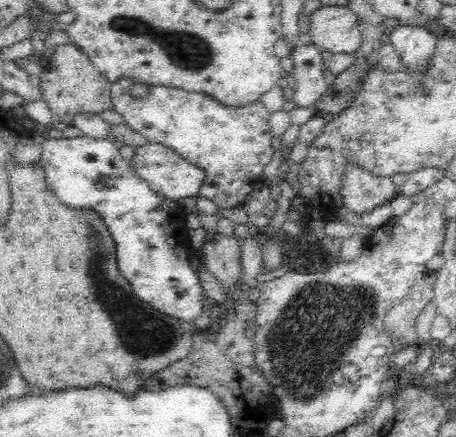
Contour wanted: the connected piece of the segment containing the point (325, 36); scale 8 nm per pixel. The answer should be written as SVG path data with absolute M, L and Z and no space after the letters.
M322 5L309 14L311 42L332 54L350 54L363 41L359 18L346 5Z

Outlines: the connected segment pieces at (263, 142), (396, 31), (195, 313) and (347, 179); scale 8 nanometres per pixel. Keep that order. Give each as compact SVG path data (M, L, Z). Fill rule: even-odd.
M126 78L111 84L113 110L122 115L124 122L137 134L144 136L146 141L166 146L194 166L204 170L207 175L197 196L212 200L220 210L244 207L249 194L258 186L264 185L262 172L276 150L272 147L273 136L268 125L271 112L260 101L246 107L228 108L205 93L192 93L160 85L153 86L149 98L136 100L130 95L130 88L134 84L138 83Z
M399 24L385 37L399 54L402 66L410 72L418 72L418 75L429 68L437 39L438 36L430 30L412 24Z
M46 138L39 165L44 171L47 187L52 194L74 210L94 211L110 230L116 244L118 270L131 284L136 296L156 310L182 320L186 325L202 314L204 299L207 298L196 271L190 267L192 247L186 236L186 215L189 214L175 200L156 194L147 182L135 175L130 163L120 155L120 145L108 138Z
M346 164L340 186L345 207L352 213L363 215L384 204L390 204L398 195L398 187L391 178L370 174L355 164Z

